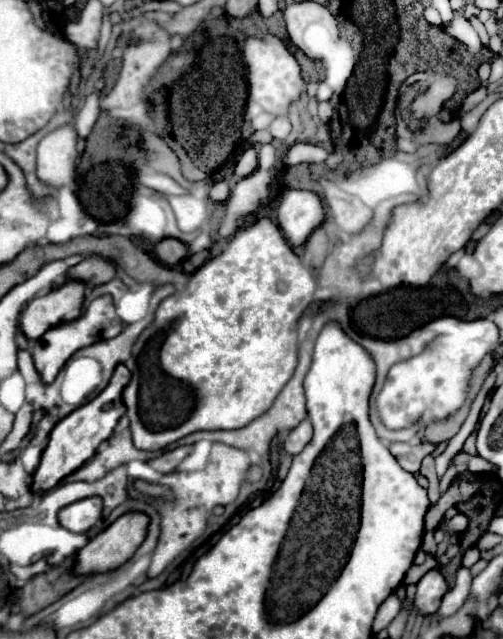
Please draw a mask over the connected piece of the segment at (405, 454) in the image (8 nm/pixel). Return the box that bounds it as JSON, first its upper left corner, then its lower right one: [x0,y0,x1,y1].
[389,443,435,473]

